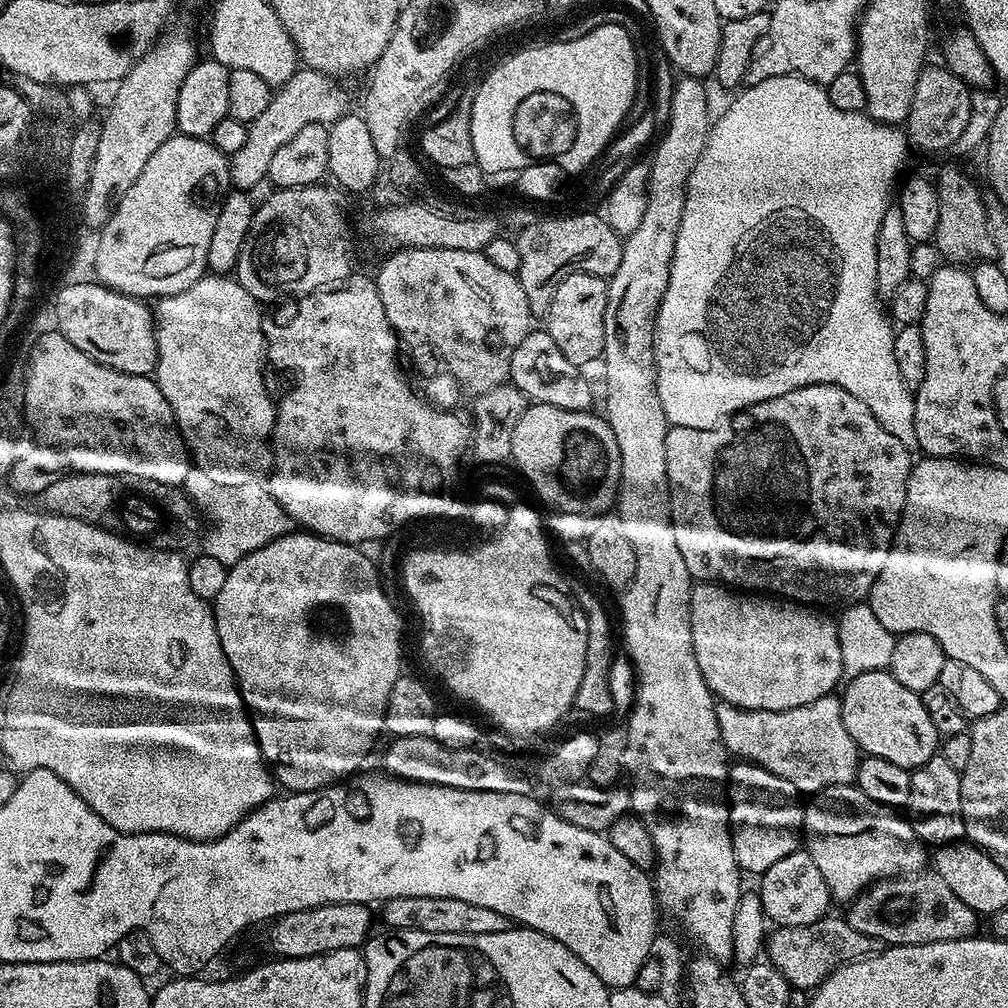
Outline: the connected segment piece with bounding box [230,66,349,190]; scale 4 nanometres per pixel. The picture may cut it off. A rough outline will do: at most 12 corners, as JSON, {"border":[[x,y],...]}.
{"border":[[313,68],[273,91],[230,157],[230,184],[253,190],[270,160],[311,124],[348,108],[339,79]]}

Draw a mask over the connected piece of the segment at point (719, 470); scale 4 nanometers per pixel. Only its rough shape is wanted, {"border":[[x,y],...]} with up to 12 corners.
{"border":[[833,384],[672,426],[693,581],[867,601],[914,456]]}

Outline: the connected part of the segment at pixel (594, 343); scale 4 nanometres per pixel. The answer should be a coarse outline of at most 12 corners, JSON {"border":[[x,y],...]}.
{"border":[[578,271],[552,291],[546,331],[577,366],[604,354],[608,280]]}

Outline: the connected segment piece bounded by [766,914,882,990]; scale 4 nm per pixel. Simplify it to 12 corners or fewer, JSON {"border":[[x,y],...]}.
{"border":[[829,914],[773,927],[766,960],[793,989],[872,956],[878,938]]}

